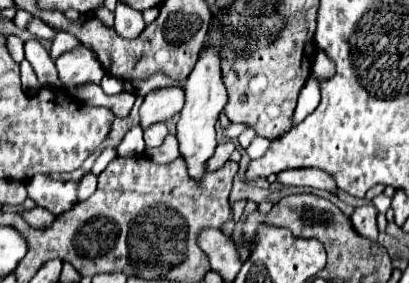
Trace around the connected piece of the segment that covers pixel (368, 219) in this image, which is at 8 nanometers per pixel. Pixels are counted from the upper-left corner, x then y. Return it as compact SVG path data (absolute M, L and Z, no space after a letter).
M370 203L366 207L358 207L352 215L350 215L352 227L354 231L360 231L362 237L370 239L372 243L378 237L378 225L376 225L376 207Z

